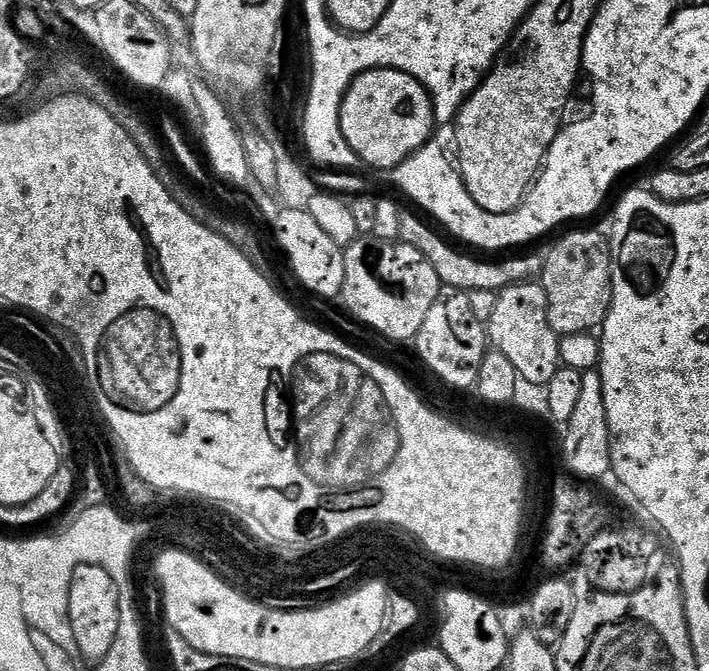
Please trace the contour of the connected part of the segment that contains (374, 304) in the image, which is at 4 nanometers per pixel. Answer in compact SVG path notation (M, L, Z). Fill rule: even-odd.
M358 238L344 249L346 278L342 301L365 324L392 340L415 341L442 285L436 268L417 248L394 240Z

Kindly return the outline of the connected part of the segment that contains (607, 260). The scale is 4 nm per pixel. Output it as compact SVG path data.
M568 232L542 260L542 283L557 336L582 336L603 329L612 301L612 245L600 232Z

